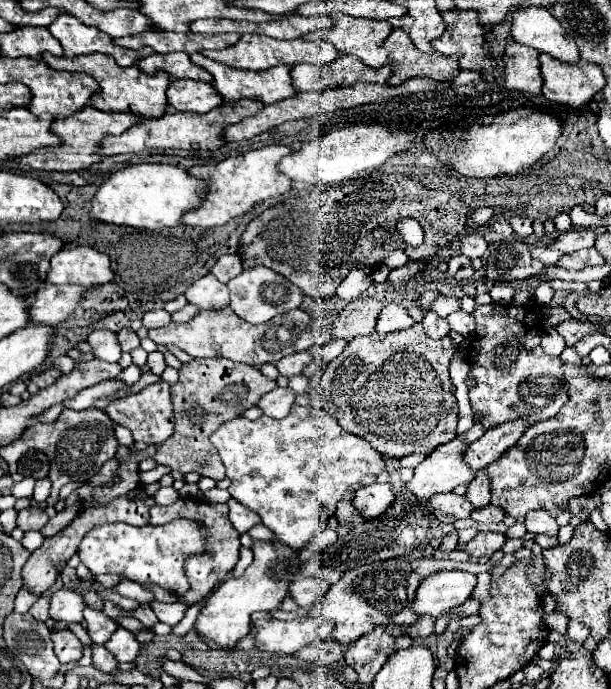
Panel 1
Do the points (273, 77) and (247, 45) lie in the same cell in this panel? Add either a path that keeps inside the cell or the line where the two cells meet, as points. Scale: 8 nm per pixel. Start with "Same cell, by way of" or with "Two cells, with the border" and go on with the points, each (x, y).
Two cells, with the border (202, 53), (216, 62), (221, 62), (226, 66), (240, 70), (262, 71), (279, 65), (291, 67)

